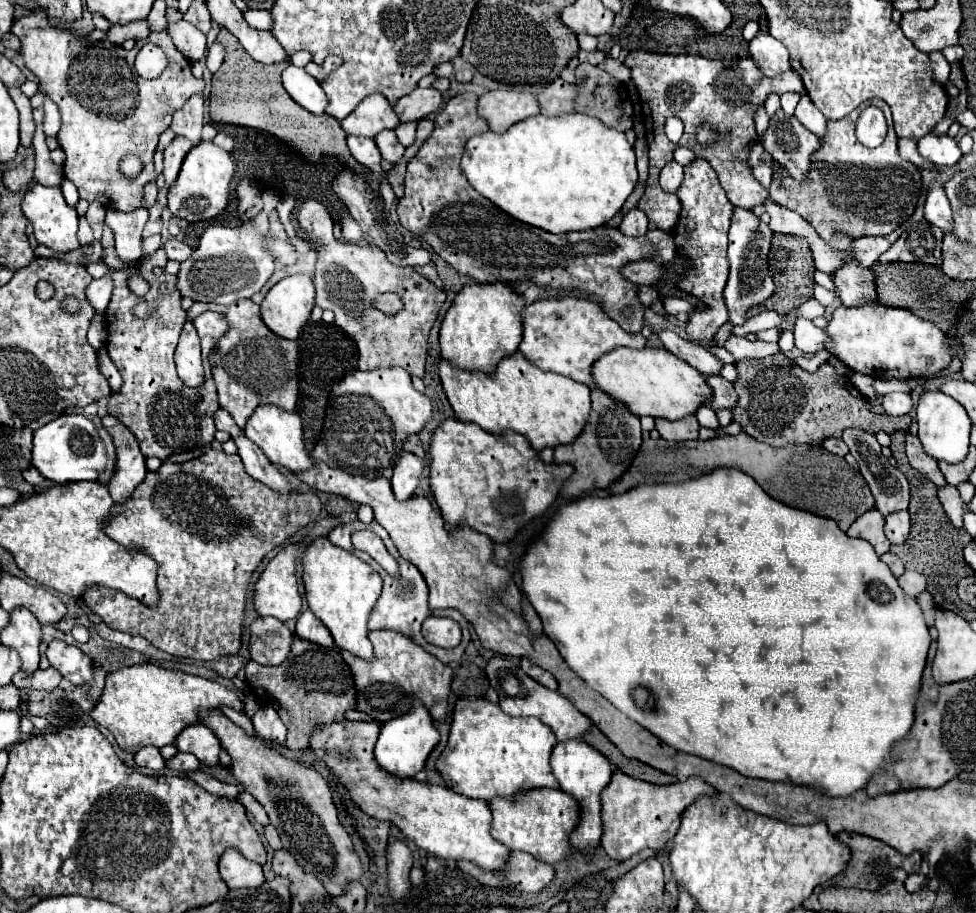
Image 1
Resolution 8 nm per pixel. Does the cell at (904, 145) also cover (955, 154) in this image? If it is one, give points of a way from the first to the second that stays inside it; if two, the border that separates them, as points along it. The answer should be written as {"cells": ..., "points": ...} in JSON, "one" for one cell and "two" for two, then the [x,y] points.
{"cells":"two","points":[[918,141],[918,152],[920,152],[920,154],[926,160],[929,160],[930,162],[932,162],[932,164],[935,164],[940,168]]}

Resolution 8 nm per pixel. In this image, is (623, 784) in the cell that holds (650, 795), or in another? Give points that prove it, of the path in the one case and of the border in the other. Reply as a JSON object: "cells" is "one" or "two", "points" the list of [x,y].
{"cells":"one","points":[[635,792]]}

